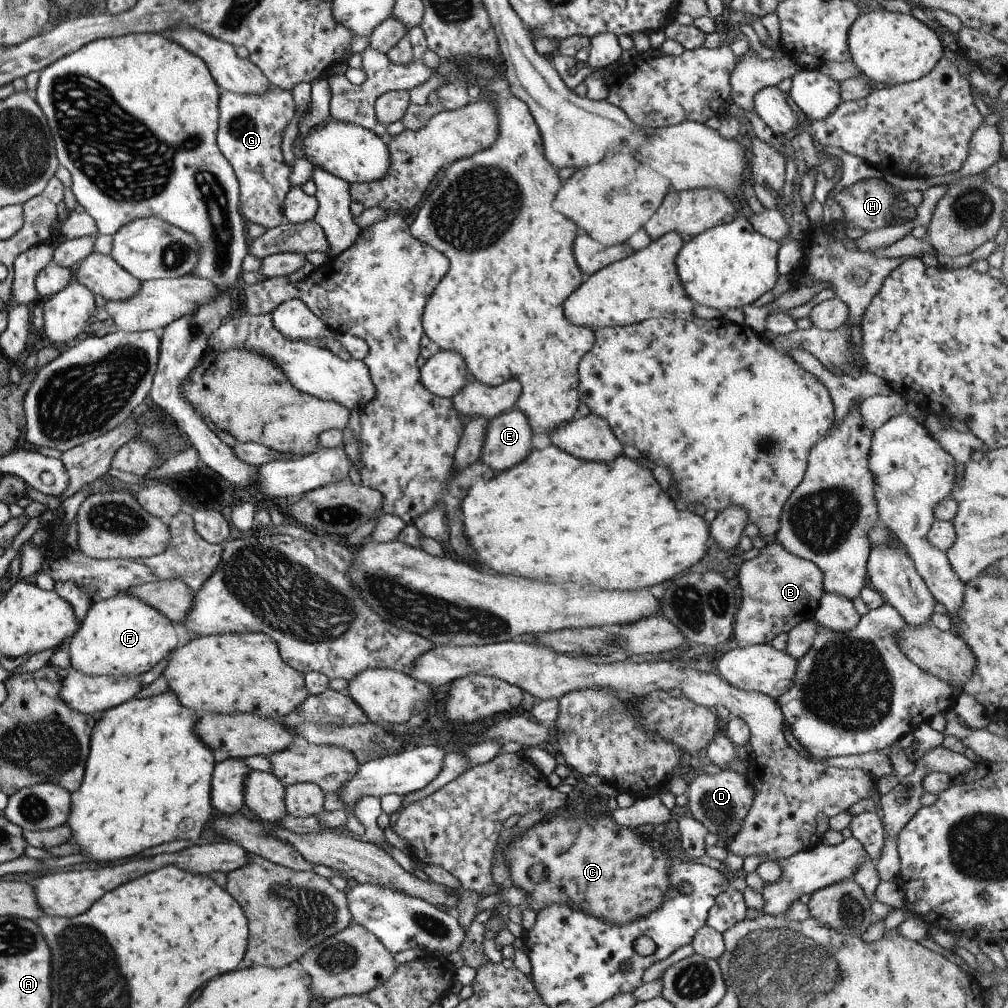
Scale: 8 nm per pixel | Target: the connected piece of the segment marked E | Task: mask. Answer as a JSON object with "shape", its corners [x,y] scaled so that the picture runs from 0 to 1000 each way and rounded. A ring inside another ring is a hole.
{"shape":[[[514,405],[485,417],[476,457],[492,468],[516,460],[529,446],[525,415]]]}

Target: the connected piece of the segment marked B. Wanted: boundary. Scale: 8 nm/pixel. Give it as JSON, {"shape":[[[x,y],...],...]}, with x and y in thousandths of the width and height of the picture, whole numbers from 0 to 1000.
{"shape":[[[763,538],[754,546],[753,552],[738,558],[734,563],[732,577],[735,585],[735,599],[727,619],[728,633],[731,639],[740,643],[746,640],[764,640],[774,628],[785,626],[793,617],[809,611],[816,585],[816,567],[807,558],[792,554],[773,540]]]}

